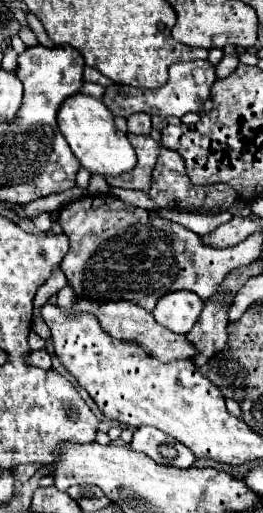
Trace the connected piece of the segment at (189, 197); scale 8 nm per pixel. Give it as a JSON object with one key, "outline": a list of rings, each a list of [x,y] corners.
{"outline":[[[162,147],[162,153],[160,153],[158,163],[154,167],[152,187],[150,187],[148,195],[160,207],[166,207],[166,209],[172,209],[172,211],[178,211],[178,213],[200,213],[200,215],[224,213],[224,211],[230,209],[230,205],[238,197],[238,193],[230,185],[226,185],[226,183],[216,183],[216,185],[206,185],[206,187],[190,183],[190,179],[186,175],[184,159],[176,151],[170,151],[170,149],[164,149],[164,147]]]}

